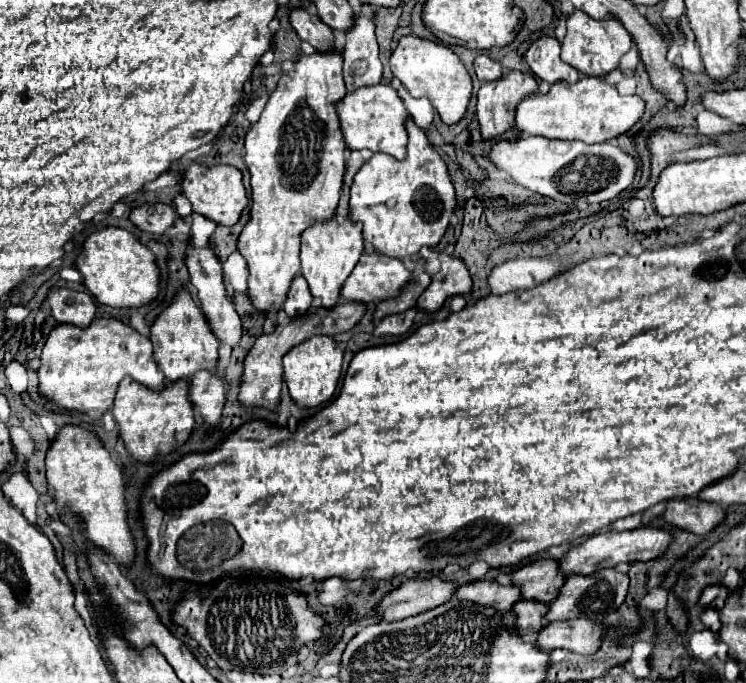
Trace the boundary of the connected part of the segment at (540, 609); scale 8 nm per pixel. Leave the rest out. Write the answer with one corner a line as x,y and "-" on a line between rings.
520,600
520,604
514,604
514,612
518,616
518,632
524,634
524,640
534,642
544,626
542,618
548,612
548,604
538,600

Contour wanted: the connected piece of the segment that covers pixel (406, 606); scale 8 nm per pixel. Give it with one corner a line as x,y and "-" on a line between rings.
438,576
426,580
408,580
400,588
386,594
374,612
380,614
384,622
408,618
448,602
458,586
458,582
442,580

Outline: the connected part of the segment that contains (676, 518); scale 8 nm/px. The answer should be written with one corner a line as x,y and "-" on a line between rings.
674,498
666,502
666,522
694,534
708,534
726,518
726,508
700,498

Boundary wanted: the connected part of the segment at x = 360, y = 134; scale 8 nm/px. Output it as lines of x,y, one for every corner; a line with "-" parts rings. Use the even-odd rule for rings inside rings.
376,84
370,88
358,88
338,104
338,116
344,140
350,150
370,150
370,152
384,152
398,160
406,158
406,122
410,118
402,98
392,86

